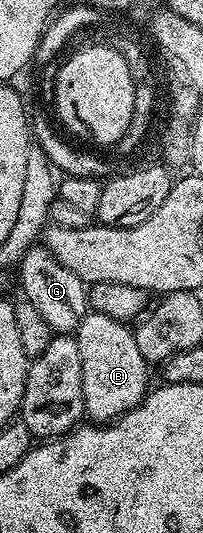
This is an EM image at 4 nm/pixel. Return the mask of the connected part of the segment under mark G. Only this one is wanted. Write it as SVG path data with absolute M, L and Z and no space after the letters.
M35 245L27 252L16 267L18 279L22 282L25 302L36 305L40 317L48 321L51 332L68 335L77 332L80 321L84 321L88 310L88 287L72 269L64 269L60 261L44 245Z

